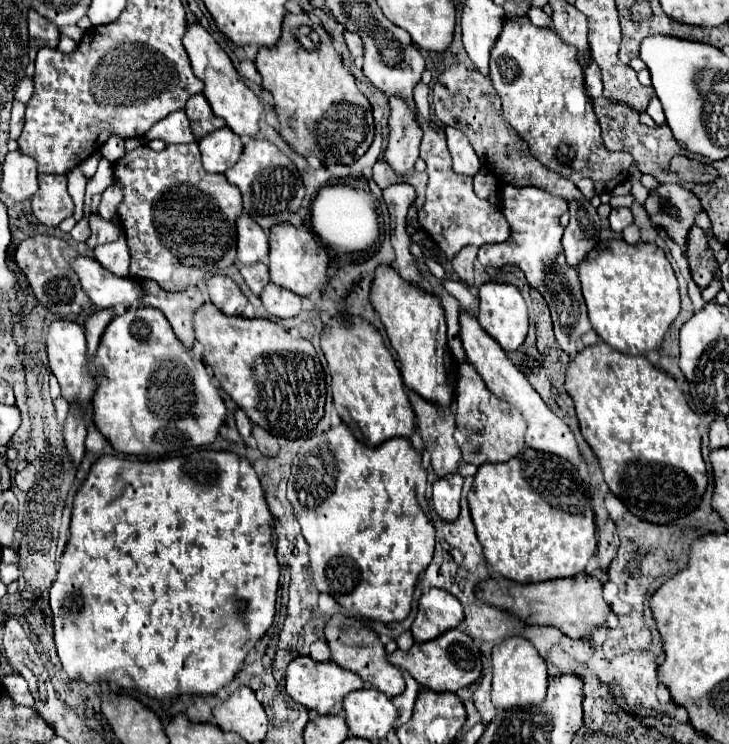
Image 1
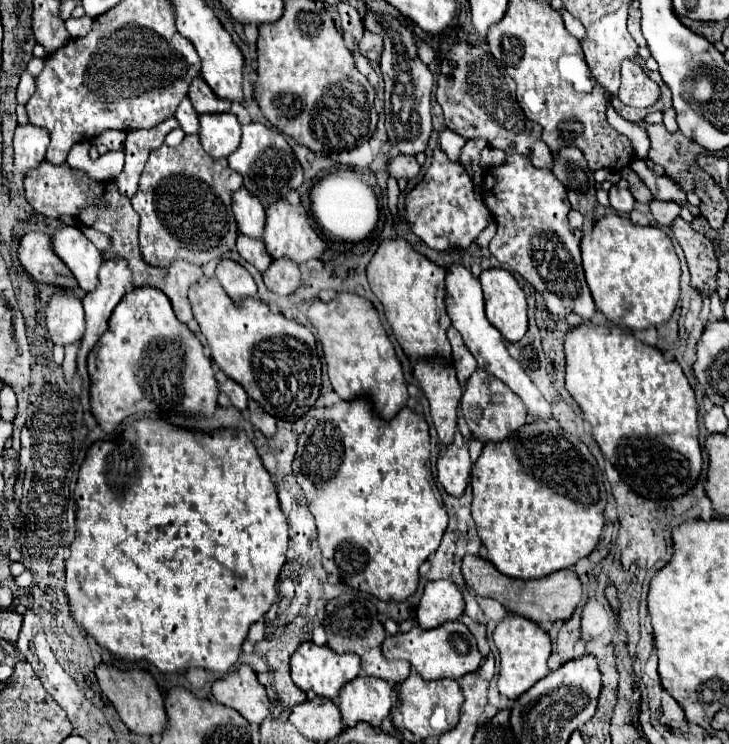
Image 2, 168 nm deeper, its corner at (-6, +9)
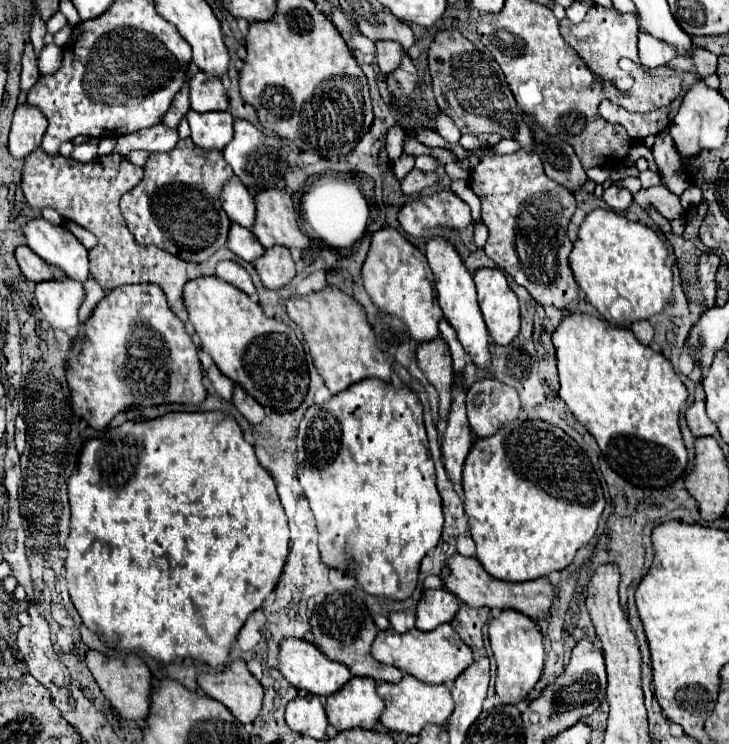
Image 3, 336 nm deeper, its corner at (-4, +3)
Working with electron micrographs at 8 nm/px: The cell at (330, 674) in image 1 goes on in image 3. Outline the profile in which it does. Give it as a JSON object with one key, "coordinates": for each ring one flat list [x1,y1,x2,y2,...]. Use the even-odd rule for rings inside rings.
{"coordinates":[[285,638,279,642,279,656,277,656,277,670,297,688,297,690,307,690,311,694,317,696,331,696,335,694,339,688,343,688,349,678,353,676,349,672,347,666,343,666,341,662,333,662,327,656,323,656,323,652,319,652,319,648,307,640,299,640,299,638]]}

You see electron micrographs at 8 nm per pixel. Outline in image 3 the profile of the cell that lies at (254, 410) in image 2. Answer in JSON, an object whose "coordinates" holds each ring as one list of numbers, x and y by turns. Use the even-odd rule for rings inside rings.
{"coordinates":[[235,384,235,392,233,392,233,404,237,406,237,410,251,422,251,424,259,424,265,418,265,412,261,408,261,404,249,396,241,386]]}

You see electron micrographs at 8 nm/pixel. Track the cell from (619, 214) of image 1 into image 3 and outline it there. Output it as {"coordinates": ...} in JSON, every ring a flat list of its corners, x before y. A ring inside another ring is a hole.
{"coordinates":[[613,184,609,186,605,192,603,192,603,200,615,210,615,212,625,212,627,206,633,202,633,196,627,188,619,186,619,184]]}

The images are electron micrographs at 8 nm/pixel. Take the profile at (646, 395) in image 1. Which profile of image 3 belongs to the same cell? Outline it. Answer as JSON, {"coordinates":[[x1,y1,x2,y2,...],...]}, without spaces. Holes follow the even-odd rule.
{"coordinates":[[585,312,567,314,553,332,559,368,559,398,591,432,607,464,639,488,661,488,683,476,687,450,679,432,679,410,687,388,671,362,641,344,629,328,611,326]]}

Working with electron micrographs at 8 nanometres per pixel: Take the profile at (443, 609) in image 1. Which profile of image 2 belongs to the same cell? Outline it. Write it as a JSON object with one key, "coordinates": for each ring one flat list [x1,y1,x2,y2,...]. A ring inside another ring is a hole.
{"coordinates":[[449,580,427,582,423,598,417,608,417,624,425,630,437,628,445,622,459,620,465,610,461,590]]}

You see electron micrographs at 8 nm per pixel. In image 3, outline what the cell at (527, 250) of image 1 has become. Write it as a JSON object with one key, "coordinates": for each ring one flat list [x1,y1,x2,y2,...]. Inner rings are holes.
{"coordinates":[[483,148,483,156,469,174,471,190,481,198,481,222,489,228,487,244,483,246,485,254,507,274,515,278,515,282,529,290,535,302,543,306,555,308,571,308,575,300,579,300,577,282,569,268,569,254,573,244,567,238,567,224,577,208,575,196,567,192,561,184,549,180,543,172,541,158,535,152,515,152,515,154,497,154,493,148]]}

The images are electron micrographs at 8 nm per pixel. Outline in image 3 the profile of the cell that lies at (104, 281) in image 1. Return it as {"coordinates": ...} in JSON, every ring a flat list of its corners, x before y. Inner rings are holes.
{"coordinates":[[35,218,25,224,23,234,27,238,27,246,45,262,59,266,73,280,87,280,87,248,65,226,51,224,45,218]]}

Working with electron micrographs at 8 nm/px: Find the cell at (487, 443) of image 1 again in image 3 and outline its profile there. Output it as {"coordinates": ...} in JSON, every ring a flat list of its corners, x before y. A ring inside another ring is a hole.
{"coordinates":[[495,378,477,380,467,390,467,416,471,430,479,438,495,434,503,422,515,420,519,410,515,388]]}

